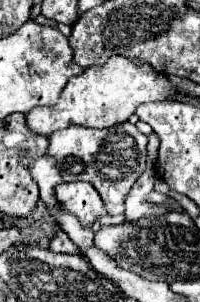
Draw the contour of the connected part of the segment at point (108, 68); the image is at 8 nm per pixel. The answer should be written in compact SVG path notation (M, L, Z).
M112 56L104 66L86 68L80 76L70 78L54 106L34 108L26 118L30 130L44 136L50 136L60 128L68 128L70 124L86 128L110 128L114 124L128 122L140 104L154 100L174 100L178 94L182 92L176 90L170 78L166 74L158 74L146 62Z

